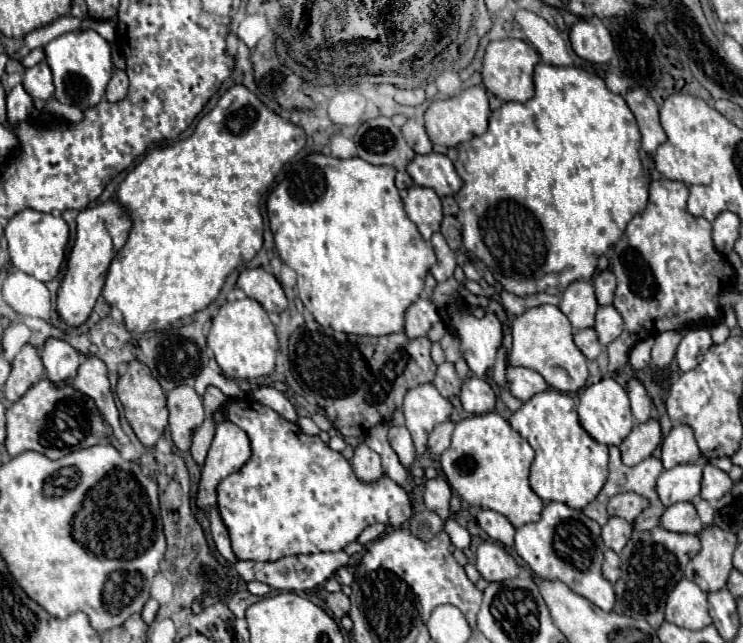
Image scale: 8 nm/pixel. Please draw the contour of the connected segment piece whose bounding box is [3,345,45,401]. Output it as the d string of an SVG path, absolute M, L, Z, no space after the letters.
M25 345L13 359L13 371L5 383L5 399L19 401L27 389L45 375L41 357L33 345Z

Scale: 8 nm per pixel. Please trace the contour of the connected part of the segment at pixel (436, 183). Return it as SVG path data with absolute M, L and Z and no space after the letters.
M439 153L415 155L415 159L407 165L407 173L411 175L415 185L435 189L439 197L455 195L463 185L451 159Z

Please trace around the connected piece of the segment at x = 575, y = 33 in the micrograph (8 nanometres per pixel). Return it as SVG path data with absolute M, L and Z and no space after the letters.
M599 17L589 21L579 21L571 27L573 51L591 63L609 63L613 57L613 39L609 29Z

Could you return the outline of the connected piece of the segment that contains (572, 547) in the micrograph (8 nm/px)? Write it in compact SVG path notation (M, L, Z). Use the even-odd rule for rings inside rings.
M547 503L541 519L527 523L515 533L515 551L531 567L531 571L549 581L563 581L573 593L589 599L603 611L615 605L615 589L601 573L605 545L601 539L601 525L589 519L583 511L571 509L563 503Z

